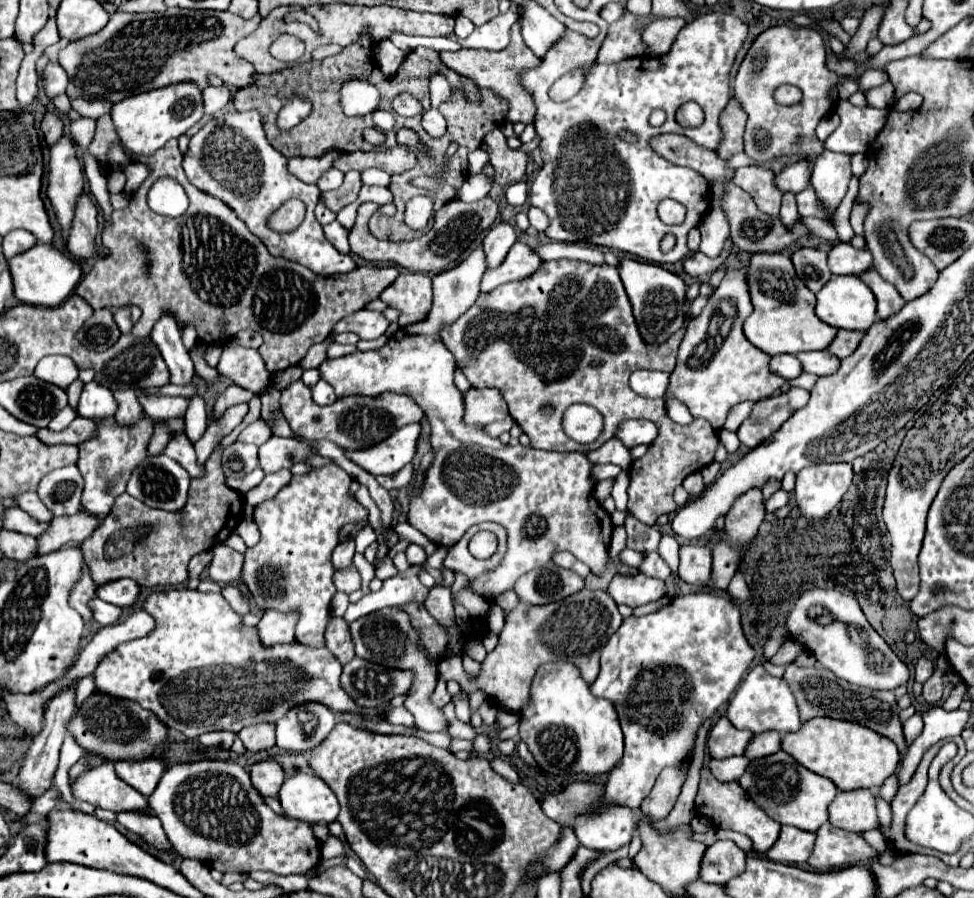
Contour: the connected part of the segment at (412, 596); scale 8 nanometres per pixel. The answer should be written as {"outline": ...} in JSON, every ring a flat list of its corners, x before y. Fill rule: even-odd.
{"outline":[[411,565,407,571,383,581,383,587,375,593,363,595,357,603,351,603,343,615,347,623,353,623,359,617,365,617,373,611,391,605,407,605,407,603,423,603,427,599,429,589,423,587,417,579,417,565]]}

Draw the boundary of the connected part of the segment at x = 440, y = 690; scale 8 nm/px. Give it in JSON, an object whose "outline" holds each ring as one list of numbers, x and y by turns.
{"outline":[[439,679,439,683,437,683,437,689,435,689,435,693,433,693,433,701,435,701,437,707,443,707,445,703,451,701,451,695,449,695,443,679]]}

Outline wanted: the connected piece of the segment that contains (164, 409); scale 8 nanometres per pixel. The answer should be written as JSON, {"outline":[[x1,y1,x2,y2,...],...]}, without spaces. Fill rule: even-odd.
{"outline":[[137,391,137,401,143,407,143,413,155,419,171,419,177,415,185,415,189,399,185,397,167,397,155,395,151,391]]}

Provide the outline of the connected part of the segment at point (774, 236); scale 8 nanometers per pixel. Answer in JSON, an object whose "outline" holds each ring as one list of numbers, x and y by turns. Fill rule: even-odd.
{"outline":[[735,185,727,187,727,193,722,197,722,208,730,226,731,241,741,251,747,251,747,253,781,253,801,237,809,235,801,223,797,223,795,229,783,229,783,223,779,221,779,217,761,215,751,195]]}

